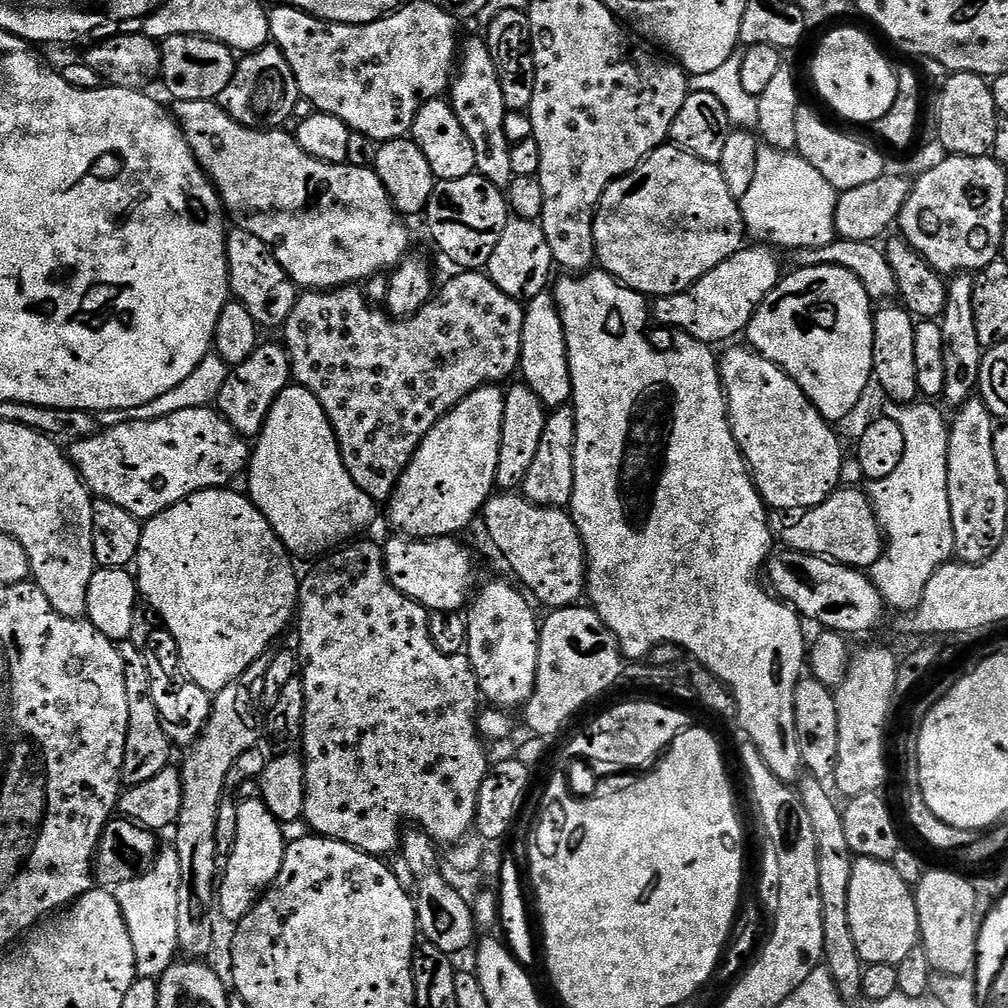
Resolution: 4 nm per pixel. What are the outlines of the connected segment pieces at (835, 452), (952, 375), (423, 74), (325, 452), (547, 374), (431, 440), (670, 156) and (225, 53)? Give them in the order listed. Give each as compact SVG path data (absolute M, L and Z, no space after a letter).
M751 347L732 348L725 356L719 357L720 366L720 383L724 385L724 395L728 397L728 421L732 427L734 438L740 447L740 453L744 456L744 461L748 464L748 471L752 473L752 481L756 484L756 489L760 492L760 497L769 509L781 508L784 512L799 513L801 510L807 510L818 506L826 499L831 492L835 492L841 487L840 471L844 468L844 452L840 449L840 440L836 437L836 432L829 421L822 418L822 414L818 414L818 410L806 398L806 394L799 386L796 385L791 378L785 374L782 369L774 362L770 362L764 356L759 356Z
M957 274L947 281L946 310L938 321L946 350L946 386L942 400L952 410L961 408L967 400L973 399L980 387L980 363L985 349L981 348L978 342L978 330L974 330L974 286L972 282L973 277L968 274Z
M412 2L369 24L319 20L301 8L283 6L273 7L268 14L271 43L280 48L286 62L290 62L301 97L309 100L315 111L342 118L357 137L365 136L375 142L407 137L420 107L431 100L441 99L449 91L458 64L456 24L457 17L447 7Z
M290 384L275 400L251 451L248 473L249 499L267 518L276 536L293 557L316 558L333 551L349 540L367 533L364 531L376 520L379 508L377 501L372 500L355 485L349 471L346 470L337 436L322 409L322 404L314 394L300 385Z
M546 290L524 304L522 350L518 372L523 383L541 399L548 410L565 407L571 401L572 383L570 362L566 354L566 334L562 330L562 314L551 291Z
M485 386L474 390L465 400L458 402L432 427L430 434L417 446L408 469L396 483L392 499L387 501L388 520L399 535L414 540L437 540L439 536L455 537L456 532L468 528L472 519L479 517L488 497L497 487L495 472L498 470L499 443L502 441L502 420L505 389Z
M661 146L655 148L633 172L620 176L604 191L600 199L600 205L596 207L594 242L596 243L596 260L603 271L611 274L630 290L642 293L646 298L659 298L673 296L679 292L685 292L688 288L693 288L702 277L710 274L710 270L714 270L722 262L726 262L726 258L730 258L734 253L740 251L746 244L746 229L739 203L730 194L730 186L726 186L726 178L722 178L722 170L719 164L706 162L702 158L675 146Z
M174 34L170 38L159 41L159 45L159 79L164 80L164 88L172 95L173 101L219 101L222 90L226 90L226 86L230 86L230 78L234 78L238 56L233 49L227 48L217 40L194 34Z

